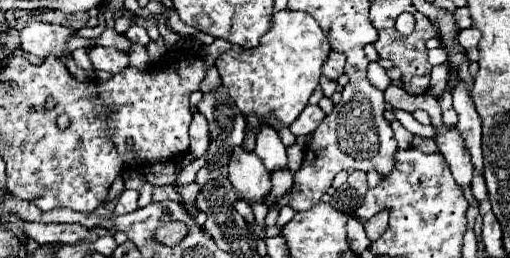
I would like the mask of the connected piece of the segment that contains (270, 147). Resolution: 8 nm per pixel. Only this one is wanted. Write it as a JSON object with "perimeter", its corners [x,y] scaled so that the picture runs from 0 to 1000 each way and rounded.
{"perimeter":[[[510,500],[502,539],[502,601],[518,624],[525,663],[537,663],[545,647],[561,647],[561,570],[549,547],[541,500]]]}

